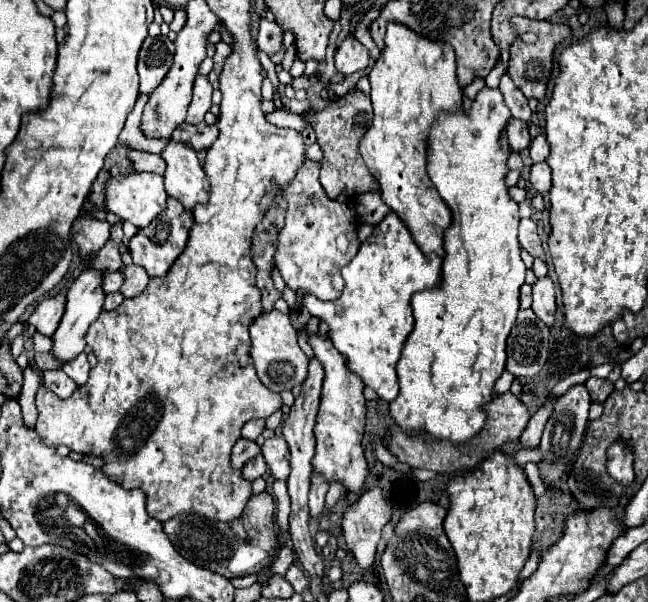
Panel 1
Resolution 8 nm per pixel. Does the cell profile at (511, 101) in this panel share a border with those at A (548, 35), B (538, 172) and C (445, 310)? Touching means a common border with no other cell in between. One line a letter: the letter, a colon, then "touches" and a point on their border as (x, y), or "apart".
A: touches (517, 87)
B: apart
C: touches (505, 102)

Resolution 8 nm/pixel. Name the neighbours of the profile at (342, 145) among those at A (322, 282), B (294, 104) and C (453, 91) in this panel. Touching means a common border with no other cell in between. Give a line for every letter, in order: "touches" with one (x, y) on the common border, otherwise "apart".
A: touches (325, 190)
B: touches (294, 113)
C: touches (359, 142)

